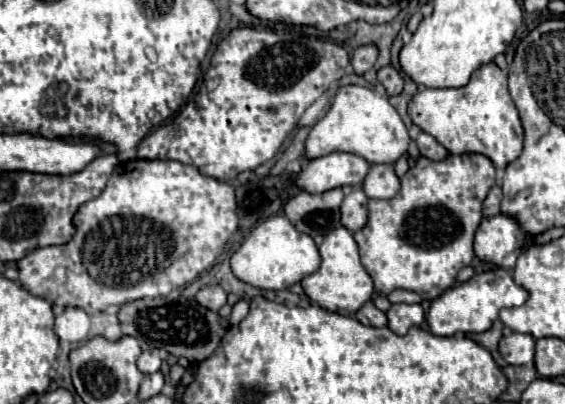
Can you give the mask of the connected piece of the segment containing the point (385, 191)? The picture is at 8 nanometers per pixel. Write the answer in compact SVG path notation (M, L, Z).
M379 163L373 165L369 175L363 181L363 191L367 197L377 197L377 199L391 199L399 193L401 187L401 179L395 173L393 165L387 163Z

